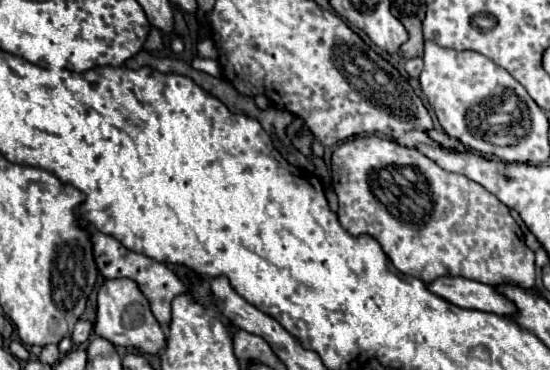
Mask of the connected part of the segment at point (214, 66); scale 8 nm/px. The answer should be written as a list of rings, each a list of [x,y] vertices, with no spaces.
[[[196,57],[192,61],[191,65],[199,71],[205,72],[211,76],[219,77],[221,76],[221,66],[219,62],[212,59]]]

